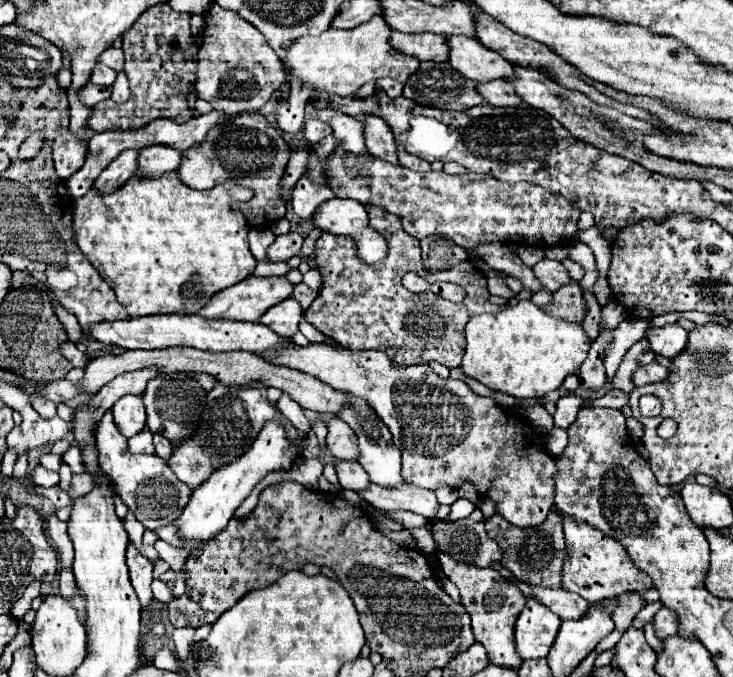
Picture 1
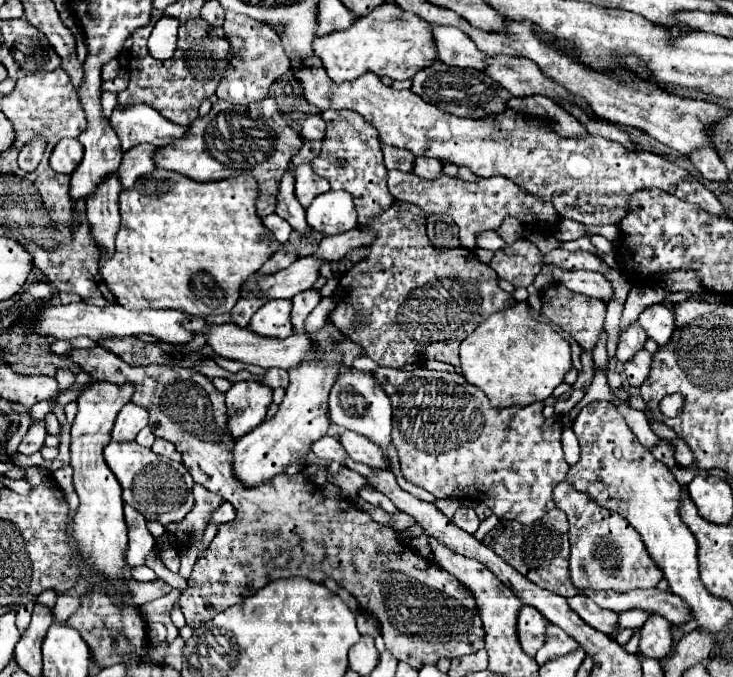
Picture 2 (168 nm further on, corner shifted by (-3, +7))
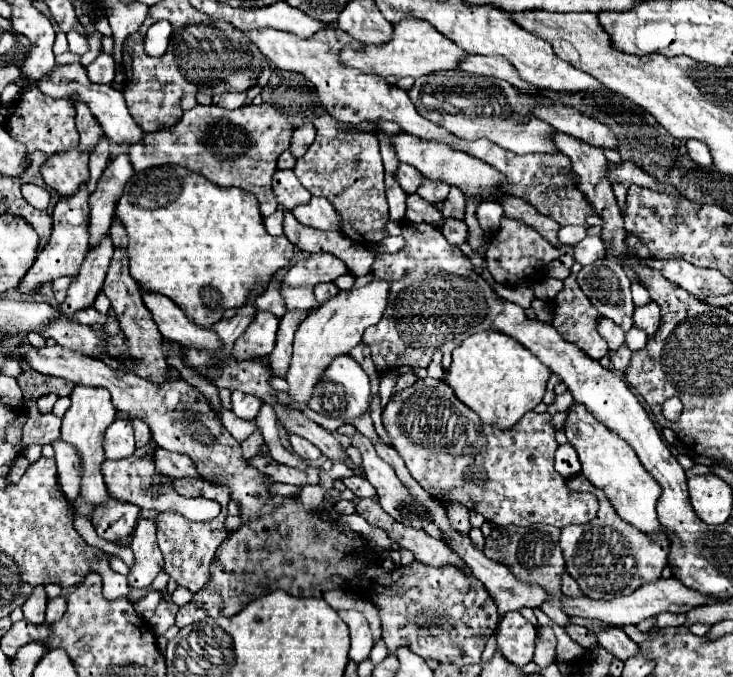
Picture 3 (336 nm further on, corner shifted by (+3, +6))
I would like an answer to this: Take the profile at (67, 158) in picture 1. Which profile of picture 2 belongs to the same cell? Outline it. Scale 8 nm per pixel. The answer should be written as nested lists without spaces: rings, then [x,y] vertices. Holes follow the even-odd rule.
[[[60,139],[58,145],[52,151],[52,167],[60,173],[72,173],[76,165],[82,161],[84,147],[80,145],[78,139]]]

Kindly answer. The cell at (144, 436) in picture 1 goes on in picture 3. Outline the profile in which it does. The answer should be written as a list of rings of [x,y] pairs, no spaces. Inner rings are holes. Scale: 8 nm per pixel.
[[[130,418],[132,426],[134,426],[134,434],[136,434],[136,448],[146,446],[146,442],[150,440],[150,430],[146,426],[146,422],[142,422],[140,418]]]

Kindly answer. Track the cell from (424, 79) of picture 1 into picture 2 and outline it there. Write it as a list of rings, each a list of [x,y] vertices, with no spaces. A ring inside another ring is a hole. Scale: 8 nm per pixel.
[[[434,61],[430,67],[414,75],[412,91],[424,101],[434,103],[438,109],[444,109],[458,117],[484,117],[484,113],[498,113],[502,107],[506,107],[504,101],[512,97],[508,91],[490,81],[490,77],[484,77],[480,71],[450,67],[440,61]]]

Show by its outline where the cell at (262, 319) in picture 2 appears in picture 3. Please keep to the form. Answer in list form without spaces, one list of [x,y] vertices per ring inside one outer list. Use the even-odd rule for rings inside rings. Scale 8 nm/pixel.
[[[258,312],[246,332],[236,340],[232,356],[236,362],[242,360],[256,360],[270,356],[274,342],[276,342],[276,330],[278,330],[278,318],[270,312]]]

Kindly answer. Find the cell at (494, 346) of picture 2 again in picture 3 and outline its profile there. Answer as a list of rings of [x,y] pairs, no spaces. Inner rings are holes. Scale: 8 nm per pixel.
[[[488,330],[468,336],[452,352],[452,364],[444,382],[454,390],[460,402],[482,418],[482,422],[500,430],[510,430],[522,414],[542,402],[550,374],[552,372],[520,342],[514,342],[514,338],[506,334]]]

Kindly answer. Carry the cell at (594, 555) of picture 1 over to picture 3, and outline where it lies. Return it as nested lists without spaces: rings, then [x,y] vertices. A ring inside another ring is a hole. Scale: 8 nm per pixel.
[[[582,474],[568,478],[566,486],[576,492],[592,492],[600,500],[600,510],[594,520],[582,526],[566,526],[562,528],[560,536],[566,570],[578,582],[582,594],[596,600],[612,600],[622,594],[632,594],[636,588],[658,580],[668,562],[668,538],[664,534],[656,534],[652,538],[648,534],[642,534],[634,526],[622,522],[606,494],[594,488]]]

